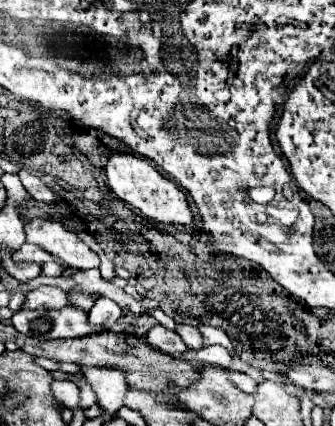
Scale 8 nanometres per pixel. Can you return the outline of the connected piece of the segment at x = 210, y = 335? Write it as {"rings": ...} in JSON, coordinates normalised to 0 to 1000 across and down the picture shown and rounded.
{"rings":[[[594,761],[591,772],[606,789],[606,810],[627,812],[639,808],[666,810],[690,831],[696,850],[719,847],[719,840],[699,824],[693,798],[660,770],[645,770],[630,763]]]}

